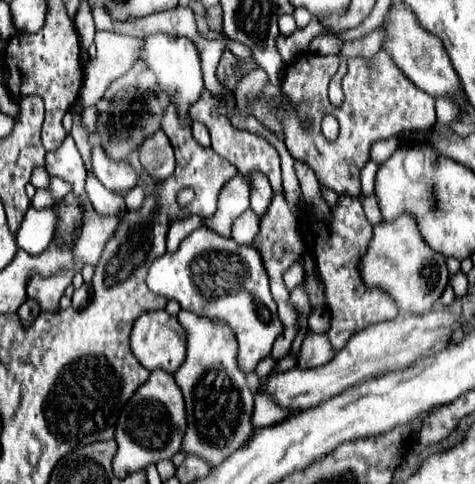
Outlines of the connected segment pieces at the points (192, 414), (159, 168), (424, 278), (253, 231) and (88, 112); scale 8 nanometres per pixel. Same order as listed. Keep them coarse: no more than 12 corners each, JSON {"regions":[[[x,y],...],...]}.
{"regions":[[[177,318],[183,450],[217,466],[253,432],[253,394],[223,320]],[[163,130],[143,142],[139,158],[159,180],[173,174],[173,146]],[[407,212],[373,228],[367,286],[429,312],[449,280]],[[249,208],[235,218],[231,238],[253,244],[259,218]],[[96,106],[85,108],[82,123],[92,137],[97,134],[99,112]]]}

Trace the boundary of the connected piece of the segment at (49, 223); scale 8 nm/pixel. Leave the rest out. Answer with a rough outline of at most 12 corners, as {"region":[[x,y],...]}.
{"region":[[29,206],[17,230],[17,246],[33,256],[51,242],[51,208]]}

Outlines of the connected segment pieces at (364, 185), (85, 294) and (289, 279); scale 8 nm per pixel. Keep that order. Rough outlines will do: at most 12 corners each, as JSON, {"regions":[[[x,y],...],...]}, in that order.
{"regions":[[[375,164],[361,170],[361,196],[375,194]],[[89,284],[73,294],[73,308],[83,308],[89,300]],[[295,262],[285,274],[285,284],[295,288],[303,278],[301,262]]]}

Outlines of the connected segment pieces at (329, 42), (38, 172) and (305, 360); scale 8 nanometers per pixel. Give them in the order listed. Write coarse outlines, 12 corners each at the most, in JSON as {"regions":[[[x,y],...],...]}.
{"regions":[[[320,34],[309,50],[321,55],[338,55],[343,41]],[[43,166],[31,174],[36,189],[49,188],[49,174]],[[309,332],[297,366],[327,364],[333,352],[327,336]]]}

